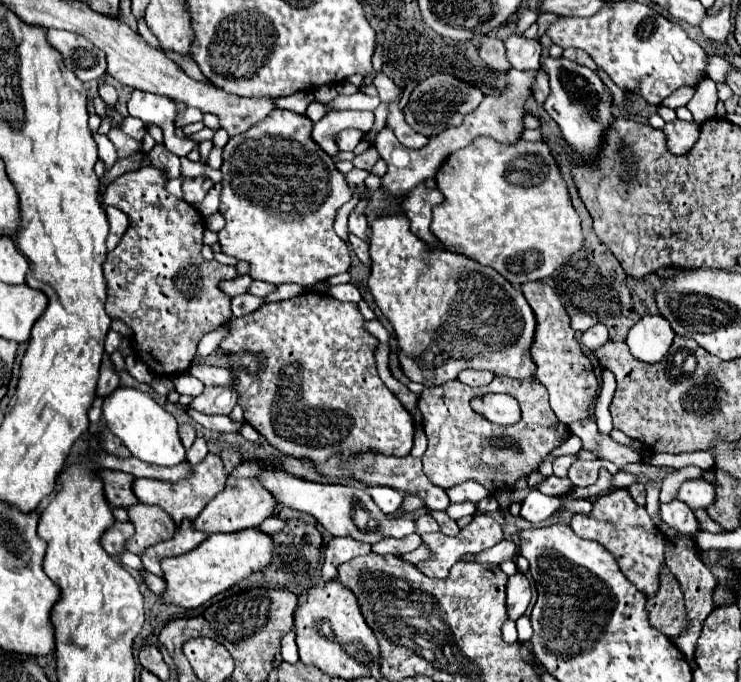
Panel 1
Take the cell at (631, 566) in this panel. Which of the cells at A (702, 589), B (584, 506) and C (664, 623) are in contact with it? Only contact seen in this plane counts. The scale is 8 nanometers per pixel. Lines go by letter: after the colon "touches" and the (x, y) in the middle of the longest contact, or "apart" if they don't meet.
A: touches (664, 550)
B: touches (585, 513)
C: touches (658, 581)

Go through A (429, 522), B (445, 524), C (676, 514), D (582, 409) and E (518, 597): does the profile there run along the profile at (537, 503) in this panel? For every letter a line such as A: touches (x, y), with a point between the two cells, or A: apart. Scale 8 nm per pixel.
A: apart
B: apart
C: apart
D: apart
E: apart

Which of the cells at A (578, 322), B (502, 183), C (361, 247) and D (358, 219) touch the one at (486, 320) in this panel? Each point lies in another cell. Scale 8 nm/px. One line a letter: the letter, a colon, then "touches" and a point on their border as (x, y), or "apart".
A: apart
B: touches (481, 264)
C: touches (368, 254)
D: touches (368, 231)

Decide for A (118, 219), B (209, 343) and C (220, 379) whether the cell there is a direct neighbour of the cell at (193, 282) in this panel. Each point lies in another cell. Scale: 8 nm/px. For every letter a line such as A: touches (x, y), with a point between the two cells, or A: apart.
A: touches (126, 228)
B: touches (199, 341)
C: touches (208, 364)

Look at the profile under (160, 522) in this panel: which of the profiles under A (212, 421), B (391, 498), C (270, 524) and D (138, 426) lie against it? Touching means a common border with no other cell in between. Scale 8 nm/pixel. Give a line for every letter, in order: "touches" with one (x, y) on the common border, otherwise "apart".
A: apart
B: apart
C: apart
D: apart

